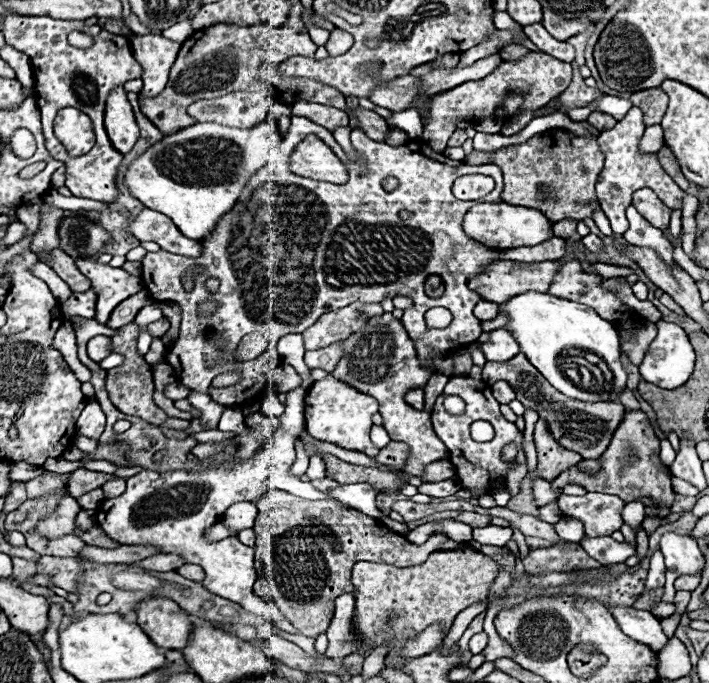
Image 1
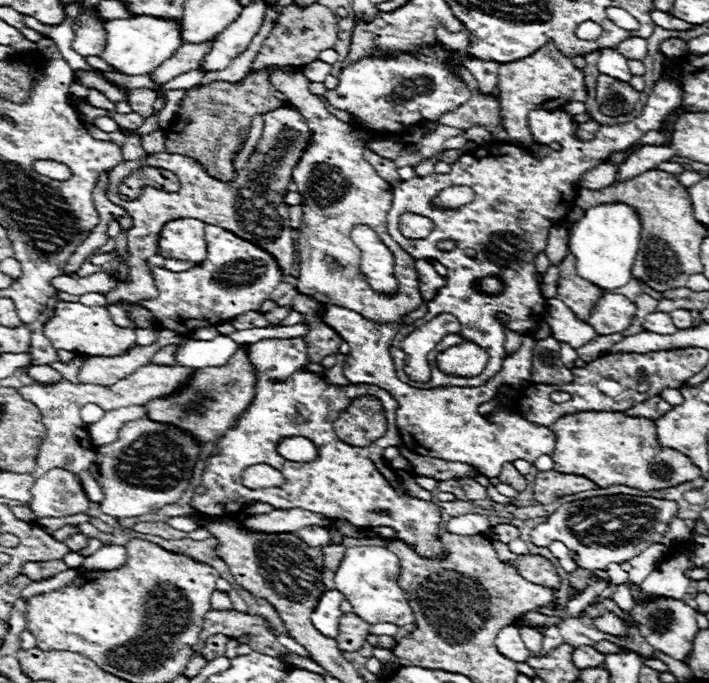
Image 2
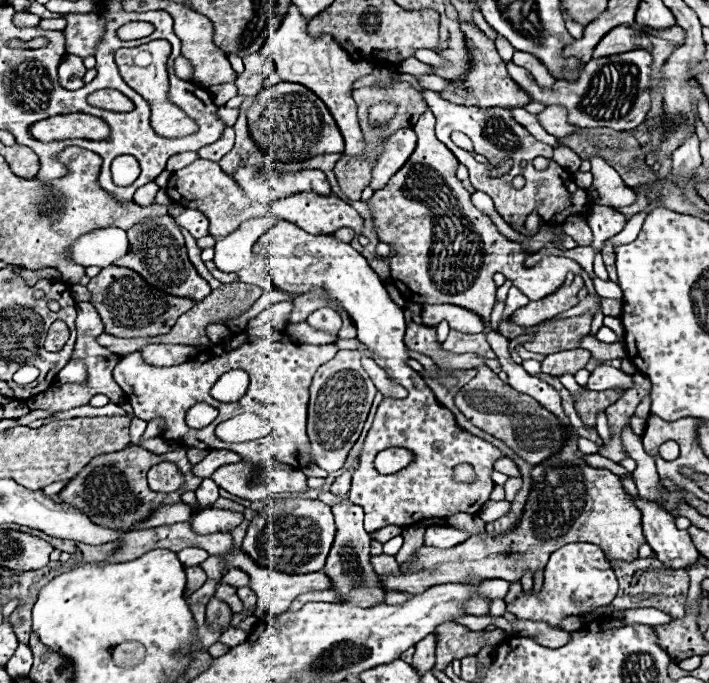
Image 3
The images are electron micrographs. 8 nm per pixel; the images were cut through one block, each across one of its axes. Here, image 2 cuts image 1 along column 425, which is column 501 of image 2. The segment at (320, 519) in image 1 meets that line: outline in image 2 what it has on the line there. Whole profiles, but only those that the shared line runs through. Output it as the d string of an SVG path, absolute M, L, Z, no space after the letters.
M496 542L494 550L498 552L500 560L506 560L508 564L514 564L518 568L518 574L534 584L542 584L546 588L558 590L560 588L560 576L550 560L538 554L514 554L508 550L506 544Z

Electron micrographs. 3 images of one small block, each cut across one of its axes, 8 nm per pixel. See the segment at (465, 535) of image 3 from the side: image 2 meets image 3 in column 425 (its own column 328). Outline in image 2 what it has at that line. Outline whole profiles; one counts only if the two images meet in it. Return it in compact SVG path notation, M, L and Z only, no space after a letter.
M302 528L300 532L296 532L296 536L304 542L304 544L310 544L312 548L322 548L322 546L328 546L330 544L330 536L328 536L328 530L326 528Z

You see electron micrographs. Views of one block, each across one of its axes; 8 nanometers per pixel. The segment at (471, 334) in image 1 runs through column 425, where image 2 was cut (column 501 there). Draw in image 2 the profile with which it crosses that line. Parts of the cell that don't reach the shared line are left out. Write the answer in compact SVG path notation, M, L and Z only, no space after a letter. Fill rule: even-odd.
M664 72L664 76L656 82L654 90L648 94L648 102L646 106L642 108L640 116L626 122L626 124L616 124L616 126L602 126L596 134L594 134L594 140L578 140L574 136L578 124L574 124L574 116L564 112L562 108L556 108L556 110L544 110L544 108L538 108L538 110L532 110L530 112L530 132L534 136L536 142L558 142L562 148L560 150L552 150L544 160L536 160L532 158L526 149L521 147L515 147L515 145L499 145L499 155L488 156L474 156L474 154L462 154L458 162L452 164L452 170L448 174L428 174L424 178L410 178L406 182L398 182L394 184L394 198L392 198L392 208L388 212L388 232L390 236L404 248L408 250L410 256L418 256L420 258L432 258L432 260L438 260L442 262L446 268L448 268L448 286L440 288L438 296L434 302L428 304L428 314L424 314L424 318L420 318L418 322L414 322L412 326L404 326L398 336L394 338L394 344L392 344L392 356L394 356L394 364L396 364L396 372L398 372L398 378L406 384L414 384L406 372L402 372L404 368L404 360L406 360L406 354L402 352L400 348L400 342L410 334L414 332L418 326L422 326L424 322L430 322L434 316L438 314L452 314L458 318L458 322L462 324L462 332L460 334L446 334L438 344L436 348L428 354L428 364L432 368L432 378L430 382L424 382L420 386L424 388L432 388L432 386L440 386L440 384L454 384L454 386L480 386L484 384L488 378L492 378L500 368L502 368L502 360L506 356L506 350L504 350L504 342L506 342L506 330L516 330L516 332L522 332L526 334L528 330L532 330L534 326L538 324L530 324L530 322L540 322L542 320L542 312L544 312L544 306L546 306L546 298L542 296L540 292L540 286L536 282L536 268L534 268L534 260L540 252L546 250L546 240L548 240L548 232L554 224L562 222L568 212L574 208L574 198L576 198L576 190L578 190L578 182L580 178L596 168L598 164L606 164L608 158L614 154L614 152L622 152L626 150L628 146L634 146L638 138L642 138L648 130L656 130L660 128L660 124L664 122L664 118L670 114L670 110L674 110L676 106L682 104L682 88L680 88L680 76L678 72ZM452 186L468 186L474 190L474 200L470 204L464 204L456 210L440 210L440 208L432 208L432 200L438 198L438 194L444 190L444 188L452 188ZM402 212L414 212L414 214L422 214L422 216L428 216L430 220L434 220L434 230L430 232L428 238L422 238L422 240L412 240L412 238L406 238L400 234L400 216ZM440 240L458 240L458 248L454 252L442 252L436 248L436 242ZM488 276L494 276L502 282L504 290L502 294L498 296L486 296L482 292L478 292L474 288L474 282L476 280L482 280L482 278L488 278ZM496 314L504 314L508 316L508 324L502 324ZM462 340L470 340L474 342L476 346L480 346L482 350L486 350L488 354L488 364L484 368L484 372L480 376L474 376L474 378L464 378L464 376L448 376L444 372L438 370L436 366L436 356L442 354L444 350L448 350L450 346L458 346L462 344Z

